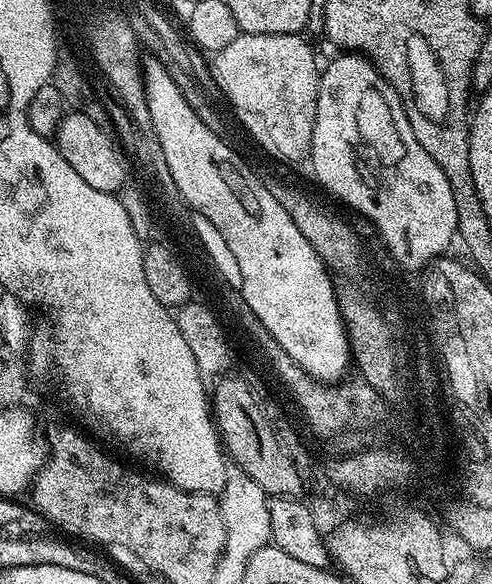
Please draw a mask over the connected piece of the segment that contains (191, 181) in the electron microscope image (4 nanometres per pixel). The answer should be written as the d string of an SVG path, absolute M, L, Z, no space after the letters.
M149 57L144 60L143 70L146 107L150 111L154 135L158 137L166 157L167 168L170 169L175 185L186 204L194 212L207 217L227 241L227 246L235 255L243 275L243 298L256 304L259 314L268 319L271 327L275 329L278 340L285 343L288 350L293 351L294 357L301 359L302 365L311 365L316 373L326 375L326 378L336 376L344 380L351 367L349 336L338 306L339 295L337 291L333 292L333 283L329 280L331 275L325 264L321 262L307 238L303 237L303 233L296 228L295 221L276 199L274 192L265 187L264 178L257 171L253 172L249 168L250 164L238 155L236 150L200 120L165 65L156 57Z

